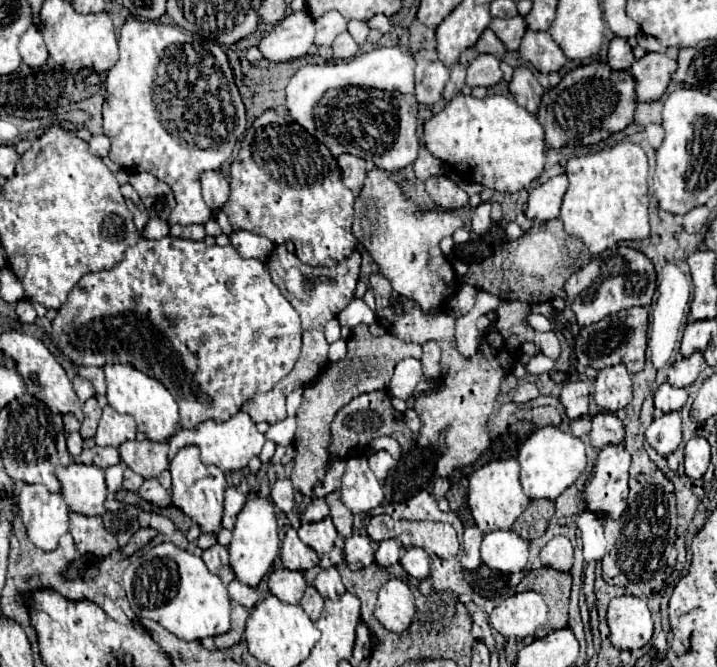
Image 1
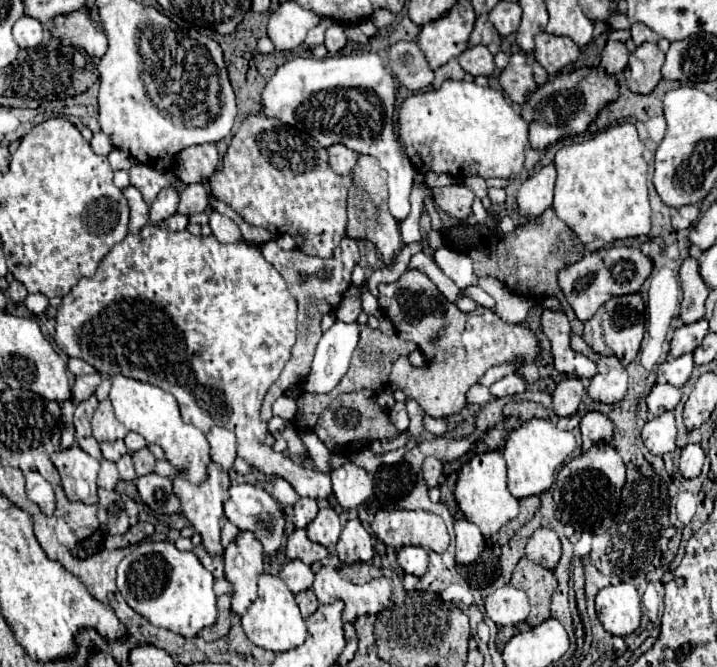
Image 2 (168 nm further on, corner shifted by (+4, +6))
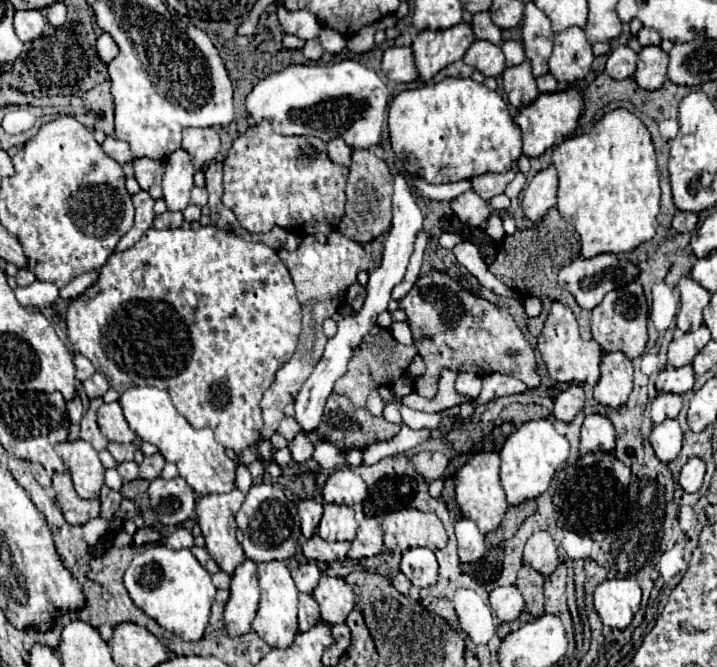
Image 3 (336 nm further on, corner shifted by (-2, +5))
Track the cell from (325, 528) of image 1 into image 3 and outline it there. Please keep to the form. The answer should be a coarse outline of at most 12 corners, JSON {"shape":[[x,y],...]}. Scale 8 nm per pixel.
{"shape":[[325,504],[317,534],[327,542],[357,534],[351,506]]}

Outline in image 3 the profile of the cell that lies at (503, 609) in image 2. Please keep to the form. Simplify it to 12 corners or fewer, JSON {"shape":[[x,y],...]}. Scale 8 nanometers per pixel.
{"shape":[[515,586],[493,588],[491,608],[499,622],[513,622],[525,610]]}

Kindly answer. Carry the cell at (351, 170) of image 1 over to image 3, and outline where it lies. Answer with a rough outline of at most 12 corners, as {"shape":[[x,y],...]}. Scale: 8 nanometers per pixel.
{"shape":[[341,138],[327,142],[327,154],[335,164],[349,166],[353,148]]}

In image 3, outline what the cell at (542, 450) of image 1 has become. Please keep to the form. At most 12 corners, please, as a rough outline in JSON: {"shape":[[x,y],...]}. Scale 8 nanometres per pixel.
{"shape":[[549,420],[517,428],[499,450],[509,506],[543,494],[569,458]]}

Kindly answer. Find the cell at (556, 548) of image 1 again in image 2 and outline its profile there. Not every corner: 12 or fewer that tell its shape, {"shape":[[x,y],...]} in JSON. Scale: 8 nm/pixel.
{"shape":[[537,529],[527,557],[547,569],[561,559],[561,541],[553,529]]}

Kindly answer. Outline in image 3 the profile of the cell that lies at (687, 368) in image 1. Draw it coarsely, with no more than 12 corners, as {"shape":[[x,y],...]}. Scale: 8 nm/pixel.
{"shape":[[691,364],[667,366],[655,380],[657,392],[685,394],[693,388]]}

